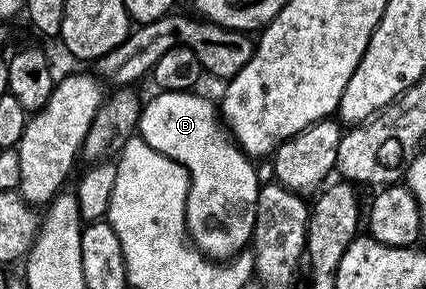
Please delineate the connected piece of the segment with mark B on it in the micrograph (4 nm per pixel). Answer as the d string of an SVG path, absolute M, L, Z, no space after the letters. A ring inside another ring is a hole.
M164 90L156 93L156 98L151 98L148 102L142 103L139 112L139 125L137 127L138 137L145 140L145 144L149 144L149 148L153 148L157 152L161 152L165 156L171 158L172 163L177 167L182 168L188 176L191 177L191 183L189 184L189 192L187 196L187 232L192 242L198 246L202 254L207 255L209 258L216 260L226 260L228 258L235 257L241 250L248 249L251 234L255 230L255 209L257 208L257 196L259 195L259 187L261 185L261 179L259 174L255 171L256 163L252 161L248 155L243 153L243 150L239 147L238 142L234 141L224 123L221 121L220 111L207 98L202 98L199 92L192 92L190 90Z

